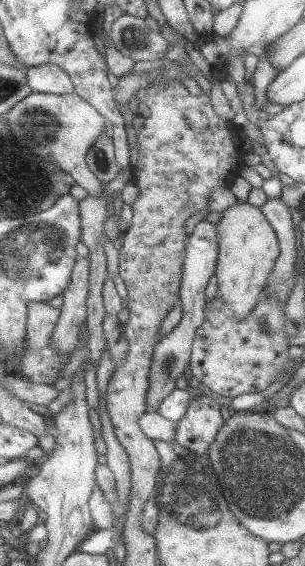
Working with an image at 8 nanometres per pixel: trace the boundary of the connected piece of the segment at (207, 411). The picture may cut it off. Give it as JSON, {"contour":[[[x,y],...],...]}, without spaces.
{"contour":[[[201,391],[189,407],[187,416],[178,423],[179,444],[199,453],[201,456],[210,455],[219,433],[225,426],[225,418],[221,414],[223,405]]]}

